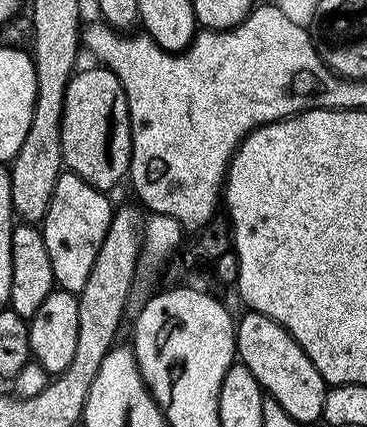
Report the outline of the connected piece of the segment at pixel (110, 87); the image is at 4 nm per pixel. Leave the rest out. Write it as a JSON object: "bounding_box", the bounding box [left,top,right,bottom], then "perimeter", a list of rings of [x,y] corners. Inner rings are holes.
{"bounding_box":[61,67,132,191],"perimeter":[[[106,67],[74,72],[65,92],[61,120],[61,159],[64,168],[96,189],[110,191],[121,180],[126,180],[132,153],[127,95],[117,76]]]}

